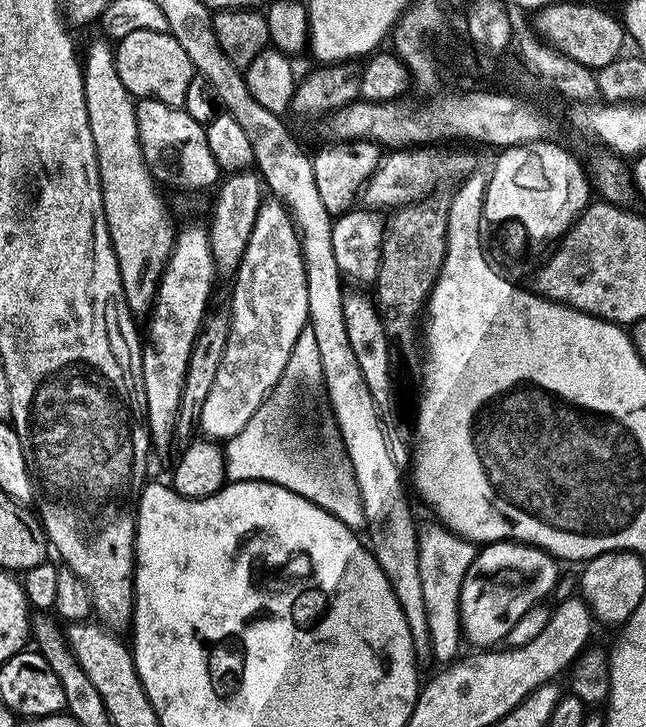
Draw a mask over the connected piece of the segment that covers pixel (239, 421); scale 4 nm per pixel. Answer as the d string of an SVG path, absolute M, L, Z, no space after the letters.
M272 198L264 203L258 214L258 222L254 226L254 234L250 238L250 246L240 264L240 270L235 277L236 297L230 304L232 329L230 330L229 345L226 346L225 356L218 366L217 378L213 390L206 400L199 422L199 431L213 442L233 440L258 414L265 400L276 391L284 372L288 368L290 358L298 346L298 338L309 327L310 321L310 290L306 278L306 262L304 251L300 245L300 237L292 215L279 199Z

